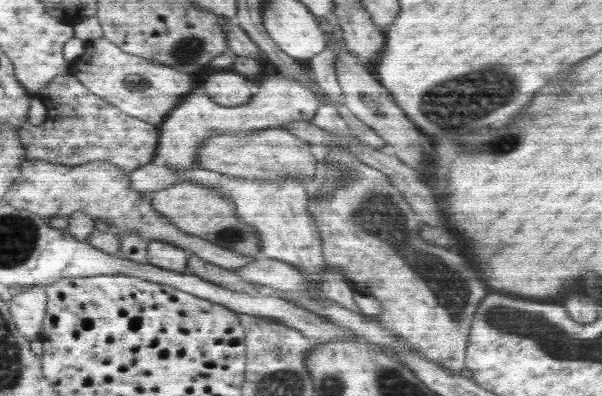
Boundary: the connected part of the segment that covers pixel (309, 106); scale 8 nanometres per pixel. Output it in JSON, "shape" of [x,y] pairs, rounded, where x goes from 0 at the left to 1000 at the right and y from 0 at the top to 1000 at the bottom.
{"shape":[[[463,182],[442,189],[427,220],[427,237],[419,237],[417,258],[397,268],[367,268],[327,217],[311,235],[307,247],[264,313],[261,394],[271,394],[277,419],[289,432],[316,432],[329,427],[326,389],[331,366],[346,348],[367,336],[405,341],[425,328],[470,321],[478,308],[515,306],[525,285],[532,253],[525,232],[513,217],[487,194]]]}

